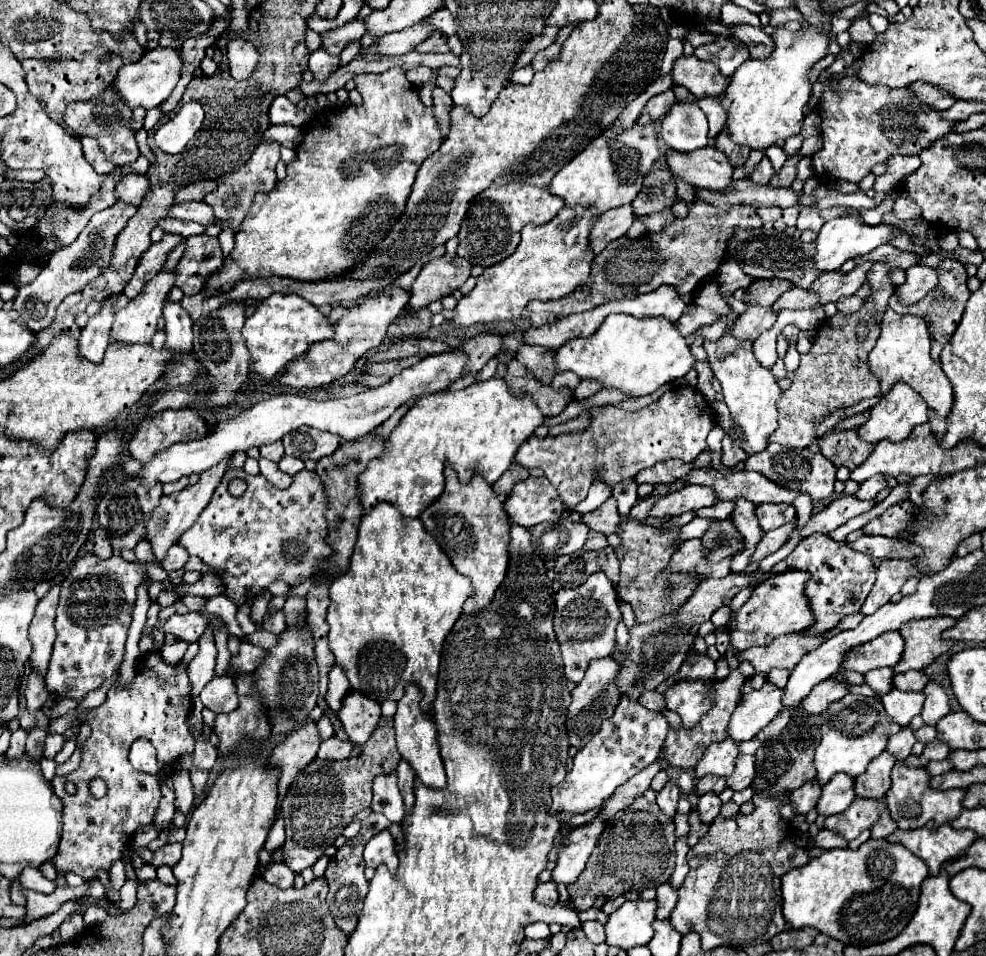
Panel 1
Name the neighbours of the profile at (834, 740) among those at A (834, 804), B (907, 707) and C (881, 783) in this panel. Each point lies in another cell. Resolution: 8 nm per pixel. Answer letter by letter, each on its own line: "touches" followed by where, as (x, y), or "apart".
A: touches (835, 774)
B: touches (885, 710)
C: touches (868, 764)

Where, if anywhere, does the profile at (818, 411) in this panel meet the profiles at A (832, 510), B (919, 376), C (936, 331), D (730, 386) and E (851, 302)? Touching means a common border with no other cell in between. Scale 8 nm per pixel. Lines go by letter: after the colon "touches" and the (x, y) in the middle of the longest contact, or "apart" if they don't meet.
A: apart
B: touches (867, 360)
C: apart
D: touches (778, 416)
E: touches (852, 312)

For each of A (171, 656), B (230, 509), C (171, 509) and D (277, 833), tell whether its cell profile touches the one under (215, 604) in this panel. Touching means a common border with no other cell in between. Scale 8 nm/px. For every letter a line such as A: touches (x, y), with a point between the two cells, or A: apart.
A: apart
B: touches (232, 600)
C: apart
D: apart

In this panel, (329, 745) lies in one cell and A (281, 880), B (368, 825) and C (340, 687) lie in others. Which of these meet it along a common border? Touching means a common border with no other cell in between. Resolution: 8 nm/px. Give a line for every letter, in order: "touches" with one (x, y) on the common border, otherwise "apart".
A: apart
B: apart
C: apart

